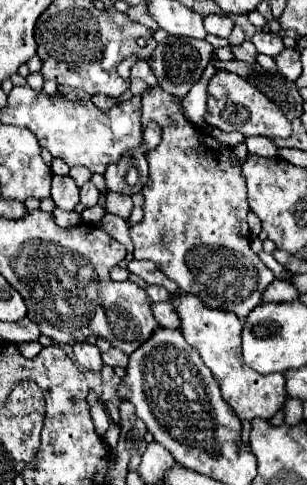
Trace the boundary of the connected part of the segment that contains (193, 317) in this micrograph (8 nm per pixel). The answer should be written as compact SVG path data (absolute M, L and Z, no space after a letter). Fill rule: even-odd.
M191 294L171 296L175 310L181 318L181 330L187 342L199 350L205 366L213 372L221 386L221 396L225 402L233 408L235 414L239 414L241 420L253 420L263 418L269 420L277 410L283 408L283 402L287 398L285 394L285 378L283 374L257 374L249 366L245 366L241 356L241 322L235 318L233 312L213 310L207 308L201 298Z

